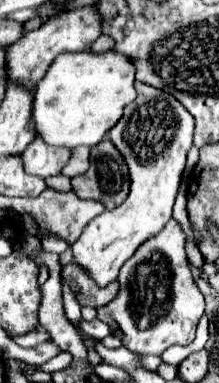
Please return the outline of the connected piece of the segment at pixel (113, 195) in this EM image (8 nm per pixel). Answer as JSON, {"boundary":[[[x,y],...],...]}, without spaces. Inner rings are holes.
{"boundary":[[[108,138],[90,150],[90,168],[72,178],[72,186],[80,198],[98,200],[106,208],[116,208],[126,200],[130,192],[128,168]]]}

